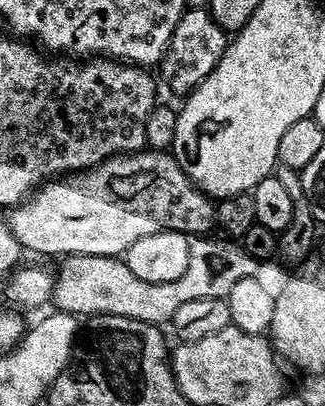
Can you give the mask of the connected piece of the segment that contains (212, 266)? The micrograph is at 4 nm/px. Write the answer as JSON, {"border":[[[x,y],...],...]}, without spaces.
{"border":[[[193,238],[189,242],[189,253],[187,254],[187,270],[183,278],[175,282],[143,282],[143,278],[135,278],[131,270],[125,265],[124,259],[115,256],[67,256],[60,261],[61,264],[55,268],[55,279],[53,281],[53,294],[51,304],[58,312],[72,312],[78,318],[90,316],[102,316],[103,314],[119,314],[123,318],[135,318],[139,322],[165,326],[172,321],[175,310],[187,302],[195,302],[195,298],[215,298],[224,300],[228,297],[231,286],[235,282],[243,282],[243,278],[257,276],[259,262],[247,254],[247,250],[240,243],[229,238],[221,240],[205,240],[209,238]]]}

